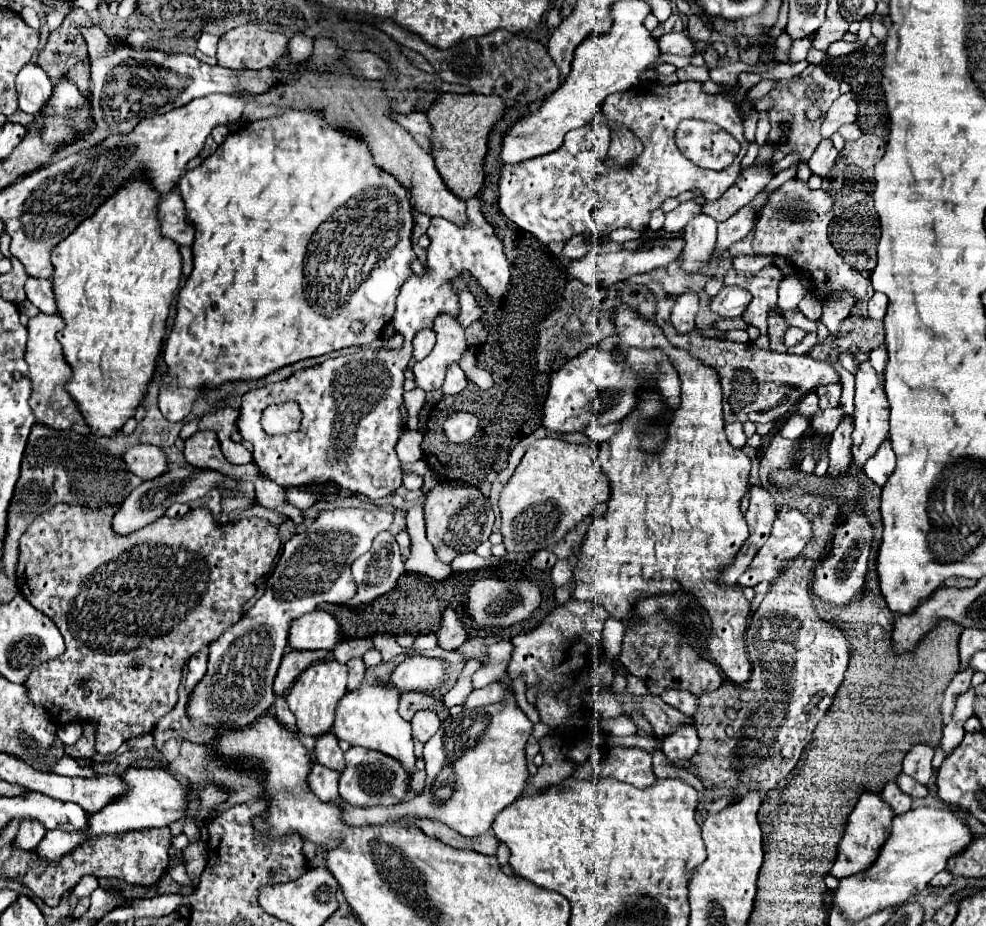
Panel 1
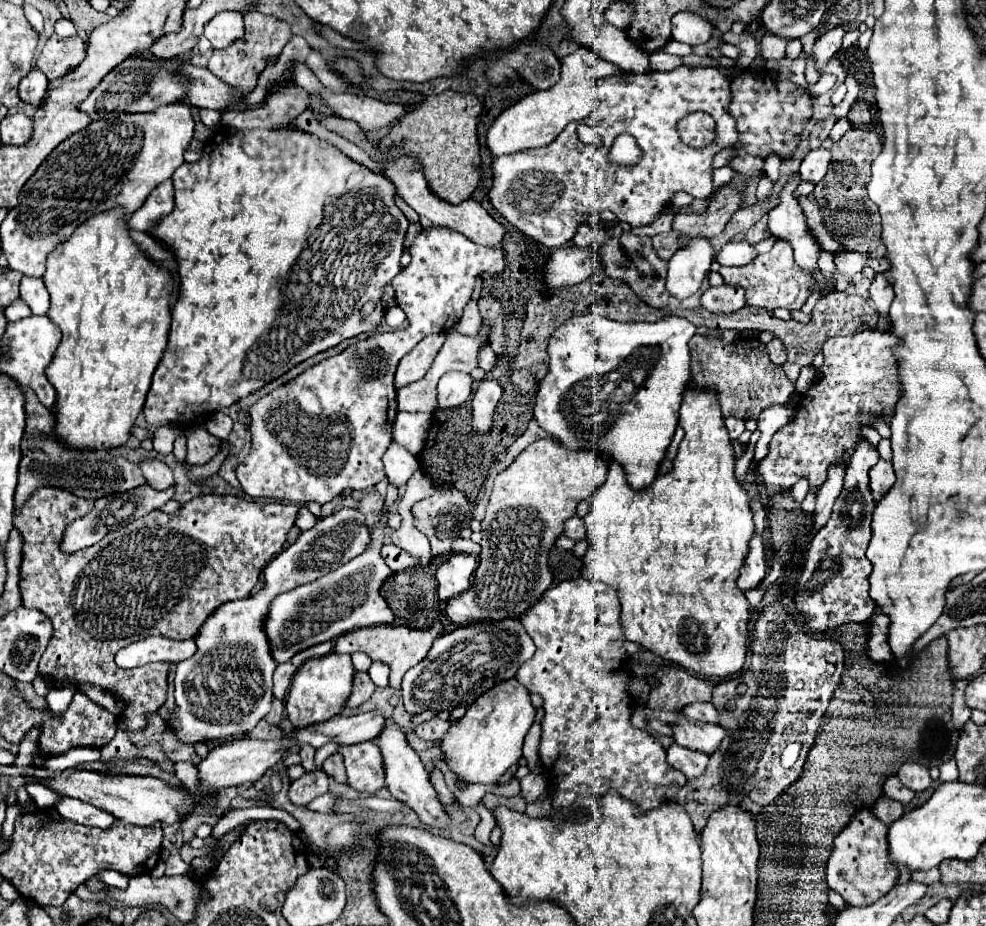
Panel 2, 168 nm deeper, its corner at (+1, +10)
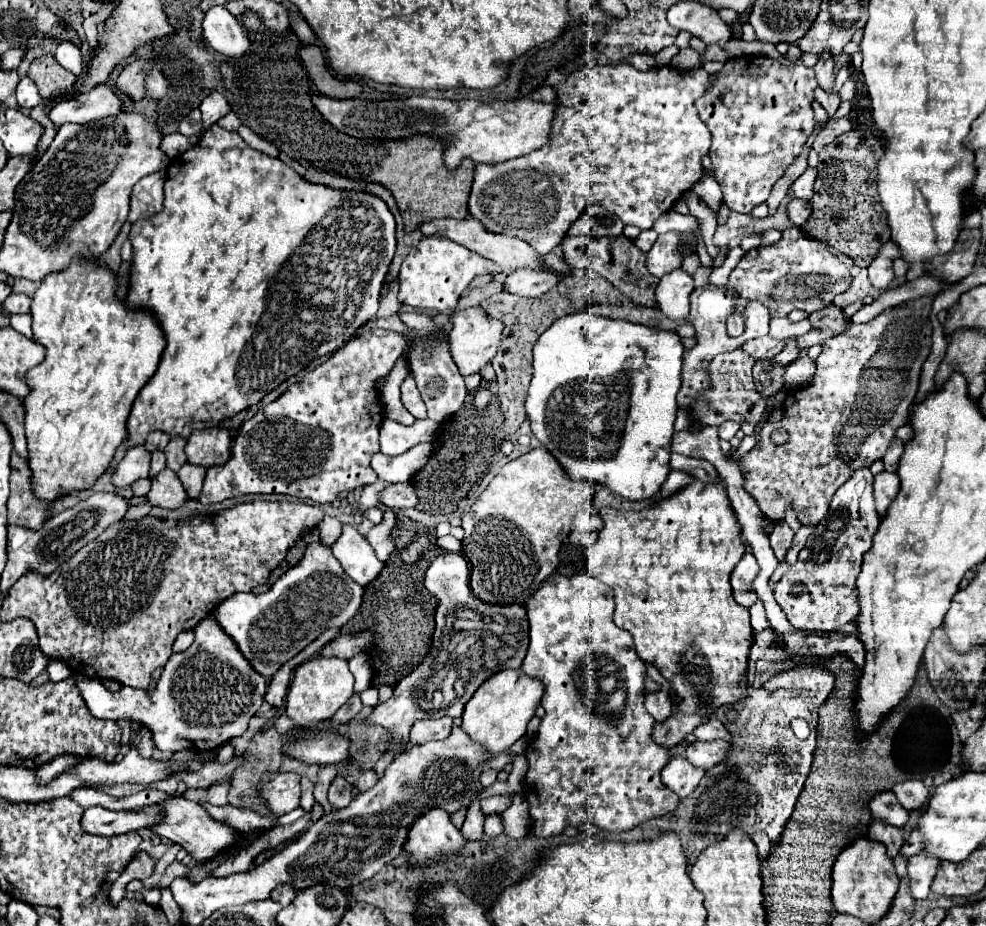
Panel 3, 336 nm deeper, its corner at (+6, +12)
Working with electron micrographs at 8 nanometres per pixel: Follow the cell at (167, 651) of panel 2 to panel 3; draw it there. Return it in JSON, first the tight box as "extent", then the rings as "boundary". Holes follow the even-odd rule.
{"extent":[172,631,194,651],"boundary":[[[184,631],[184,633],[180,633],[178,637],[176,637],[176,641],[174,641],[174,645],[172,645],[172,651],[186,651],[190,645],[192,645],[192,641],[194,641],[194,631]]]}

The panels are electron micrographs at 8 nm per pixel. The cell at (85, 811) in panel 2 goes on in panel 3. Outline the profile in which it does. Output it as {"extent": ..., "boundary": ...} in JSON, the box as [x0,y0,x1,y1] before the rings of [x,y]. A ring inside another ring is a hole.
{"extent":[82,807,162,837],"boundary":[[[90,807],[84,811],[82,817],[82,827],[86,833],[92,835],[102,835],[102,837],[112,837],[112,835],[122,835],[128,831],[138,831],[144,827],[154,827],[162,823],[162,807],[136,807],[130,811],[110,811],[104,807]]]}

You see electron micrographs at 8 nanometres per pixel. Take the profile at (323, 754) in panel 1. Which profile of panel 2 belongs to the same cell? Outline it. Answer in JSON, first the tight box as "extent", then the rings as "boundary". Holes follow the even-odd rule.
{"extent":[323,753,347,783],"boundary":[[[333,753],[331,757],[327,757],[327,761],[323,763],[323,771],[333,777],[335,781],[339,783],[345,783],[347,777],[345,777],[345,767],[343,767],[343,757],[339,753]]]}

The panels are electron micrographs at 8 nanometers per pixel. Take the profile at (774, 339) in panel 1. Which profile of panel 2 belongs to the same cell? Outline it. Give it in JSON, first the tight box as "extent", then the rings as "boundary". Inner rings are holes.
{"extent":[767,337,787,363],"boundary":[[[773,337],[773,341],[767,343],[767,349],[769,349],[769,357],[773,363],[785,363],[787,361],[787,351],[777,337]]]}

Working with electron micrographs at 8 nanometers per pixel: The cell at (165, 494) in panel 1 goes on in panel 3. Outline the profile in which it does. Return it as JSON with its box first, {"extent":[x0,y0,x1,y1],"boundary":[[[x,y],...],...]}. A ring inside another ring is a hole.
{"extent":[2,493,130,593],"boundary":[[[94,493],[78,505],[50,517],[42,529],[26,529],[18,525],[8,525],[8,563],[2,573],[2,591],[6,593],[22,575],[30,571],[50,575],[58,565],[68,561],[78,549],[94,541],[108,525],[120,521],[128,511],[130,501],[114,493]]]}

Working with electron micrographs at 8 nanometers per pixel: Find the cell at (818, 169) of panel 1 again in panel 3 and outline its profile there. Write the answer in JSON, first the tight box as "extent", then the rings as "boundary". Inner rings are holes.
{"extent":[790,169,816,201],"boundary":[[[806,169],[804,175],[800,175],[792,187],[790,187],[790,195],[796,197],[796,199],[804,199],[804,201],[810,201],[812,199],[812,187],[814,187],[814,181],[816,181],[816,169]]]}

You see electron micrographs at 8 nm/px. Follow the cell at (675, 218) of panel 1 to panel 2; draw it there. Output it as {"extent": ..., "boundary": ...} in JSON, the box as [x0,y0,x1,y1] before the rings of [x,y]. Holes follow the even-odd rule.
{"extent":[631,211,673,235],"boundary":[[[663,211],[661,217],[657,217],[653,223],[649,225],[643,225],[643,227],[637,227],[637,229],[631,229],[633,233],[637,235],[659,235],[659,233],[667,233],[671,231],[671,223],[673,223],[673,211]]]}

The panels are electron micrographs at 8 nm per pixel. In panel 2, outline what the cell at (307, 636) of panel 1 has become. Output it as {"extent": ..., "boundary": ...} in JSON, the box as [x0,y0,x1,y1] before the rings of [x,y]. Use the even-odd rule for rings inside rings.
{"extent":[267,485,397,663],"boundary":[[[389,485],[387,497],[385,497],[385,507],[381,513],[379,523],[371,531],[371,543],[367,545],[367,551],[363,555],[357,555],[347,563],[347,571],[331,571],[325,577],[319,577],[313,583],[307,583],[303,587],[297,587],[293,591],[281,593],[279,597],[273,599],[269,615],[267,615],[267,635],[271,641],[271,651],[273,659],[277,663],[285,663],[291,659],[295,653],[313,647],[323,641],[331,641],[339,637],[341,633],[361,629],[361,627],[371,627],[371,625],[389,625],[393,623],[395,615],[389,609],[387,601],[381,597],[379,589],[383,583],[395,575],[393,569],[383,561],[381,549],[385,545],[385,529],[387,527],[387,515],[389,515],[389,505],[397,501],[397,489]]]}

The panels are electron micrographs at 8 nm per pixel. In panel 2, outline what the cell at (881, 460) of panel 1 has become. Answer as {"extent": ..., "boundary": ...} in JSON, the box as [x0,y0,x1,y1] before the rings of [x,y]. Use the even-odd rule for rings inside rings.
{"extent":[869,459,895,501],"boundary":[[[879,459],[879,463],[875,467],[871,467],[869,471],[871,477],[871,491],[873,491],[873,499],[879,501],[895,483],[895,473],[893,473],[893,463],[889,459]]]}

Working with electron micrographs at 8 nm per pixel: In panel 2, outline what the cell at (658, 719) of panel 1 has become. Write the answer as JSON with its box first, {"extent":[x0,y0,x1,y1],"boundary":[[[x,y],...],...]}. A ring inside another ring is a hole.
{"extent":[669,711,725,755],"boundary":[[[675,711],[675,715],[677,715],[677,721],[669,723],[669,729],[673,733],[675,743],[683,747],[691,747],[709,755],[719,747],[721,739],[725,737],[725,731],[721,725],[691,721],[683,715],[683,711]]]}

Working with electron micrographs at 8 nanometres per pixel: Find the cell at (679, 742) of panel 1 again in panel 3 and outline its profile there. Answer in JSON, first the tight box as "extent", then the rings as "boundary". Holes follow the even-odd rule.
{"extent":[662,757,706,799],"boundary":[[[674,757],[662,771],[662,783],[674,791],[680,799],[686,799],[694,789],[698,787],[700,779],[704,777],[706,771],[690,765],[688,759],[684,757]]]}

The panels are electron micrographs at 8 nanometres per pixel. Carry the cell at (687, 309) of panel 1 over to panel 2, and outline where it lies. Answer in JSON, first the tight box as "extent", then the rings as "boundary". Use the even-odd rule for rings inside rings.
{"extent":[533,315,695,489],"boundary":[[[581,315],[581,317],[573,317],[569,321],[565,321],[549,339],[549,373],[545,375],[545,379],[541,381],[539,385],[539,391],[537,391],[537,397],[535,397],[535,407],[533,407],[533,413],[535,413],[535,419],[539,423],[539,427],[547,433],[547,435],[553,435],[557,437],[565,447],[569,449],[581,449],[581,447],[587,447],[591,451],[597,451],[599,455],[603,453],[609,453],[615,461],[619,461],[627,473],[627,481],[633,489],[643,489],[647,487],[655,475],[657,475],[657,467],[659,467],[659,461],[665,457],[665,449],[669,447],[671,439],[673,439],[673,433],[675,433],[675,427],[677,427],[677,419],[679,419],[679,407],[681,407],[681,393],[683,389],[687,387],[689,383],[689,347],[687,347],[687,341],[691,339],[691,335],[695,335],[695,325],[691,321],[687,321],[685,317],[681,315],[667,315],[665,319],[661,321],[655,321],[655,323],[619,323],[619,321],[611,321],[607,317],[601,317],[601,315]]]}

